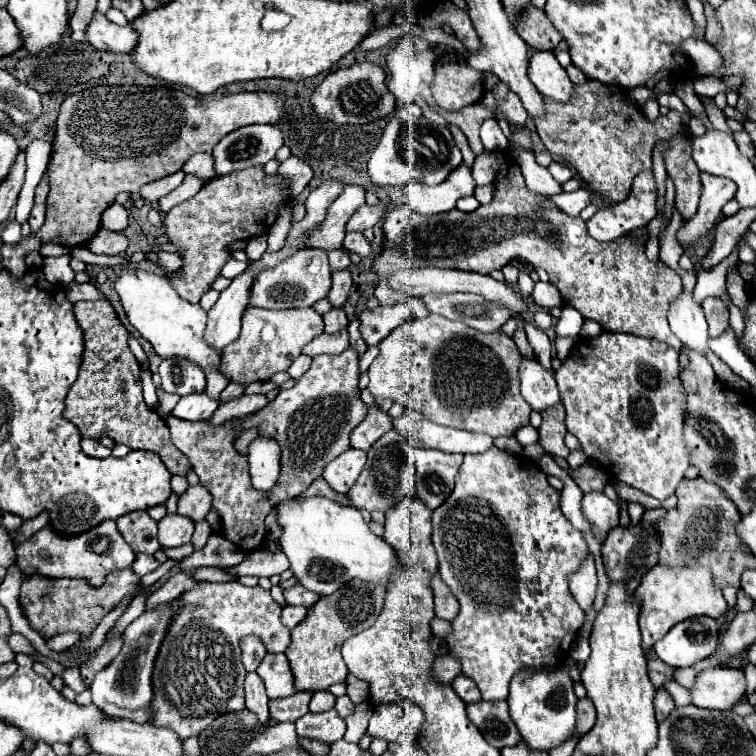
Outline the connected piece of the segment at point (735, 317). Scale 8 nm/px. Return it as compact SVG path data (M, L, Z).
M731 301L728 304L730 317L729 317L729 323L730 326L733 328L737 340L738 340L738 346L741 350L743 350L741 344L740 344L740 338L743 335L743 331L745 329L745 323L744 323L744 317L739 308L737 308Z

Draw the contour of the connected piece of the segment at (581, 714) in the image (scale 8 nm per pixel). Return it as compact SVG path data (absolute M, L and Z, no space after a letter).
M583 697L577 701L577 725L571 737L585 735L593 725L595 725L595 707L587 697Z

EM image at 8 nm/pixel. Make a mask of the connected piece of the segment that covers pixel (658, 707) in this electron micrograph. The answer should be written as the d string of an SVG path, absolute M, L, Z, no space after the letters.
M659 687L657 693L655 693L655 715L657 715L657 721L663 721L667 717L667 713L671 713L671 709L675 709L675 703L671 699L671 695Z

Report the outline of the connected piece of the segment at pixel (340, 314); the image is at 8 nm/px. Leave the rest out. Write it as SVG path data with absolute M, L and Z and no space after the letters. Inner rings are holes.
M339 307L339 309L331 309L329 313L323 315L325 319L325 333L337 333L337 331L343 331L347 327L347 315L345 315L345 309Z

